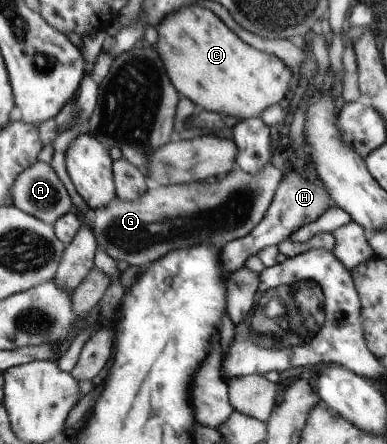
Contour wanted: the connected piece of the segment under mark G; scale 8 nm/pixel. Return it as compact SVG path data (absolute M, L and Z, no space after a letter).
M271 162L259 173L253 174L235 167L227 177L215 179L213 183L203 181L191 185L157 187L149 189L135 201L121 201L117 198L91 214L96 242L114 260L139 267L159 259L171 249L189 247L193 243L221 243L223 247L230 241L247 237L261 223L284 172L285 169L278 169Z

